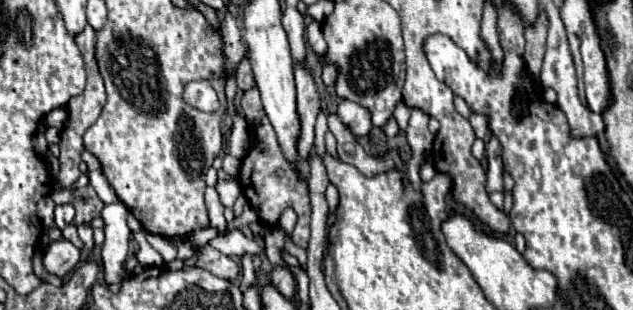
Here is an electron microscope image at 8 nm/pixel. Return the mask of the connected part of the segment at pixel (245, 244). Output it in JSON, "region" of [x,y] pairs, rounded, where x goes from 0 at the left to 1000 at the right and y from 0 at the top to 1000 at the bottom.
{"region":[[[379,742],[363,748],[360,765],[344,765],[335,777],[341,803],[348,803],[359,826],[382,826],[382,816],[411,823],[417,800],[409,794],[398,771],[392,771]]]}

